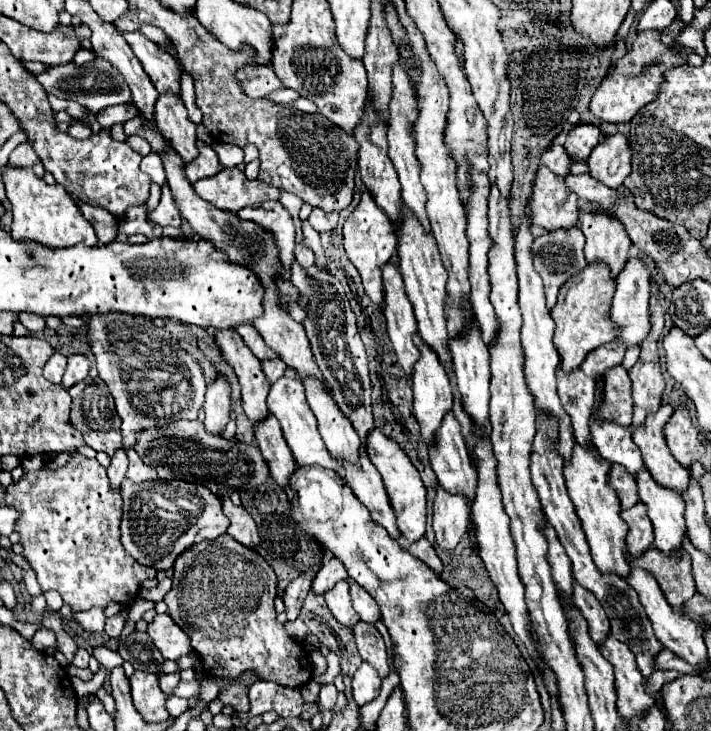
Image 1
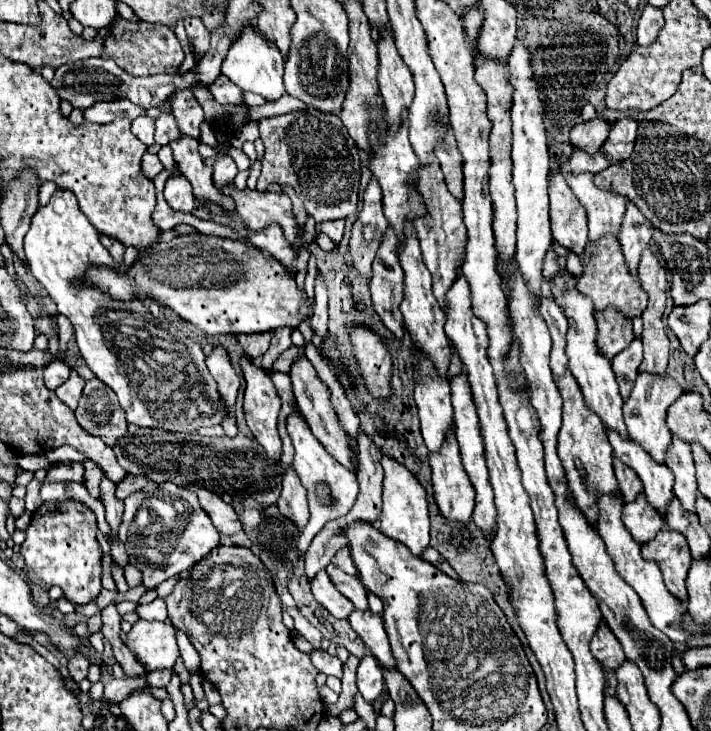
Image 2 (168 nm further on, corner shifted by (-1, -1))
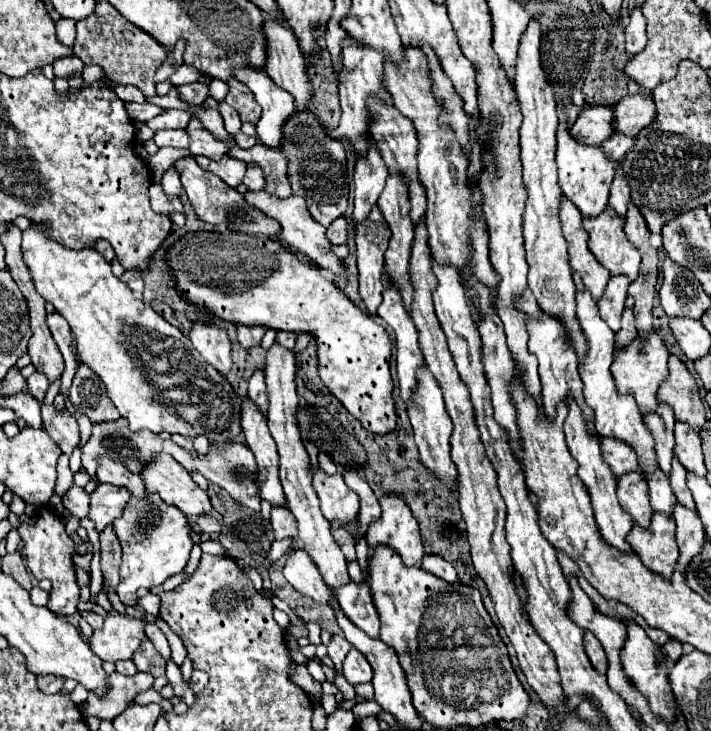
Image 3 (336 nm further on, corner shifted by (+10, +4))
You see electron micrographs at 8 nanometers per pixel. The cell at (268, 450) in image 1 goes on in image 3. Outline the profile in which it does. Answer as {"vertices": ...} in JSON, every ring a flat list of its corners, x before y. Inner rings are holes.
{"vertices":[[273,506,271,526,273,526,277,540,287,538,287,536,297,538,297,522,293,522,293,514,289,514,289,510,285,506]]}

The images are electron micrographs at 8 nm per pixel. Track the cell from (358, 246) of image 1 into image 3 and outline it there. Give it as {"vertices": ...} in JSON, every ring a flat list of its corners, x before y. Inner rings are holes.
{"vertices":[[371,146,365,158,357,160,357,166,354,169,353,222,365,220,369,210,377,204,379,194,383,192,387,174,389,172,385,168,385,162,375,146]]}

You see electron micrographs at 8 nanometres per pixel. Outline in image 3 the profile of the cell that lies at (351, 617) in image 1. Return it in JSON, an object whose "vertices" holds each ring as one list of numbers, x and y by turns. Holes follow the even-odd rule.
{"vertices":[[293,550,285,568,283,568,283,574,287,578,287,582,297,590,301,592,303,596,319,602,319,604,329,604,333,600,333,592,329,590,329,586,323,582,317,566,307,558,307,554,303,550]]}

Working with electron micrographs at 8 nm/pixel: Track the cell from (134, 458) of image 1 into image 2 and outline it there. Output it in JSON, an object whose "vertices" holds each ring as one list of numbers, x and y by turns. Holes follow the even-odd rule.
{"vertices":[[128,475,128,479,124,479,124,483,120,483,120,485,116,487,116,497,118,497,118,499,126,499,128,495,136,493,138,489,142,489,146,483,148,483,146,477,140,477,140,475]]}

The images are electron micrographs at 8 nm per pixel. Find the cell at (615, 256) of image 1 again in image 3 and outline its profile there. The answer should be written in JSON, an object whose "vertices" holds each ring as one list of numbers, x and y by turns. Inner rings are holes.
{"vertices":[[563,104,557,106,559,112,559,128,557,128,557,168,559,168,559,186,563,194,579,208,579,212,587,218,599,216,607,208,609,188,615,176,615,164,605,158,601,148,597,146,581,146,569,136,569,126,565,124,567,116,563,112]]}

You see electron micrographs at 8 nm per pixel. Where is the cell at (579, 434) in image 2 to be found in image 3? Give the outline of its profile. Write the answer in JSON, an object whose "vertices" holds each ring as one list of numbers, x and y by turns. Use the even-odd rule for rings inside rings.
{"vertices":[[543,314,537,320,527,318,527,322,529,322,529,352,539,358,539,378,543,384,543,404,545,404,547,420,553,420,553,416,557,416,557,410,555,410,557,404,569,404,569,398,573,398,577,406,581,406,581,412,585,414,585,418,589,418,589,430,595,432,593,410,589,410,583,400,583,386,577,372,577,356,573,354,573,348,567,344,563,326,557,322,557,318,549,314]]}

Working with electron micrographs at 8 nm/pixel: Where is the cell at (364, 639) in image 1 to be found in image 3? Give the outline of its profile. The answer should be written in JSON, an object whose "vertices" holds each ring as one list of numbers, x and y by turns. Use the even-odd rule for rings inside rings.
{"vertices":[[349,582,341,590,337,590,335,596,341,610,355,626,359,626,371,638,379,638,379,614,375,610,369,586,365,582]]}

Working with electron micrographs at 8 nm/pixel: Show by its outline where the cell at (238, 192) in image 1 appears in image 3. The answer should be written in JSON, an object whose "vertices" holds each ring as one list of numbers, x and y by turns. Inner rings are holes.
{"vertices":[[245,192,243,194,245,202,257,210,261,210,267,218,273,218,279,222,281,226,281,234,275,236,275,240,279,242,285,242,285,244,291,244,291,248,295,250,301,250,305,256,309,256,315,264,319,264,321,268,327,268,329,272,333,274,345,274,345,270,341,268,341,260,329,250,331,242,325,238,325,226,321,226,319,222,315,222,309,212,307,212,307,206,305,206,305,200,301,196,289,196,285,200,273,196,273,194,267,194,267,192]]}

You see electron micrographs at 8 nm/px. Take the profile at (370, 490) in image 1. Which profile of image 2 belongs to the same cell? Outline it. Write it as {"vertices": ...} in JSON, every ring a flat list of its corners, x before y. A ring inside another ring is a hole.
{"vertices":[[306,357,298,359,292,365,290,379,292,379,292,387,294,387,294,399,298,403,298,409,304,417,304,421,308,423,310,431,332,453,332,457,336,457,340,463,344,463,344,467,352,467,350,451,348,451,348,435,344,435,344,429,340,429,340,423,336,421,336,415,334,415,330,399,328,399,328,389,324,387,324,383,320,383,320,377,316,375,316,369,312,367,312,363]]}

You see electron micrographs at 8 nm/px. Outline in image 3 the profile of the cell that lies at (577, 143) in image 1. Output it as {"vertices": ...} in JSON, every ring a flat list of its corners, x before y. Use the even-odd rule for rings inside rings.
{"vertices":[[593,106,593,108,581,110,575,124,571,126,573,140,581,144,597,146,613,134,611,122,613,122,613,110,607,106]]}

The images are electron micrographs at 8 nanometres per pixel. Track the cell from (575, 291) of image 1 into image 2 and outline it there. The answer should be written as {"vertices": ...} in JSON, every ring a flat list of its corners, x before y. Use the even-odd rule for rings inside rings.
{"vertices":[[604,235,598,241,590,241,588,245,588,253,592,255,588,267,584,267,584,275,576,277,578,279,578,291,588,295,594,301,594,309,600,311,608,305,616,305,620,307,620,311,624,311,630,319,634,315,640,315,646,307,648,295,642,289,640,279,632,279,632,275,628,273,628,265,624,261,622,255,622,247,618,243,618,239,614,239,612,235]]}

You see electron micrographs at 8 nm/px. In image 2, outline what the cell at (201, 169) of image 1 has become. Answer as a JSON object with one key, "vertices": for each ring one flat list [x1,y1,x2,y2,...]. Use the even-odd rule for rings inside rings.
{"vertices":[[224,155,214,161,214,179,216,179,216,183,220,183,220,187,234,185,236,173,238,173,238,169,236,169,236,163,232,161,232,157]]}

